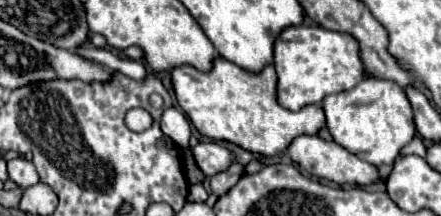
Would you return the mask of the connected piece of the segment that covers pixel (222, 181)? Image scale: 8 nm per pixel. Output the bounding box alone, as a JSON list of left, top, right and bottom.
[211,162,245,196]

